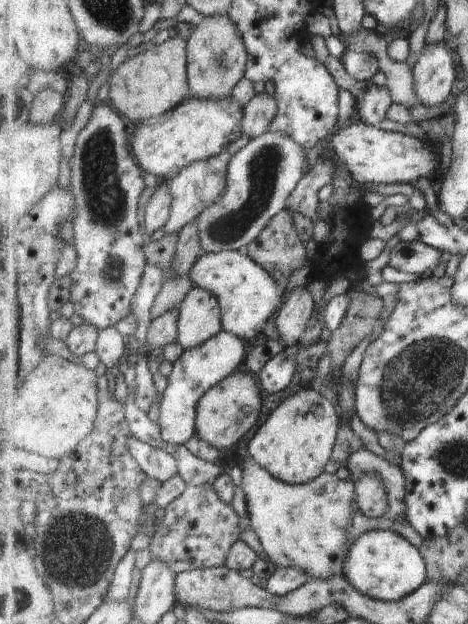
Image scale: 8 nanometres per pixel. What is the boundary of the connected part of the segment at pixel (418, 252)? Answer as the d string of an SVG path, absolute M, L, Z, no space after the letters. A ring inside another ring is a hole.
M425 241L401 242L392 250L389 264L400 272L422 276L439 267L441 255L441 249L431 247Z

